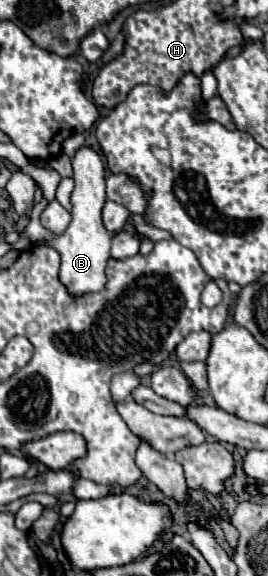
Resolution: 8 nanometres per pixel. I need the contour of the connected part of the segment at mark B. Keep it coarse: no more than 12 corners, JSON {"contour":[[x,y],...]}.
{"contour":[[73,158],[71,224],[51,246],[71,296],[101,292],[111,234],[103,228],[105,166]]}

